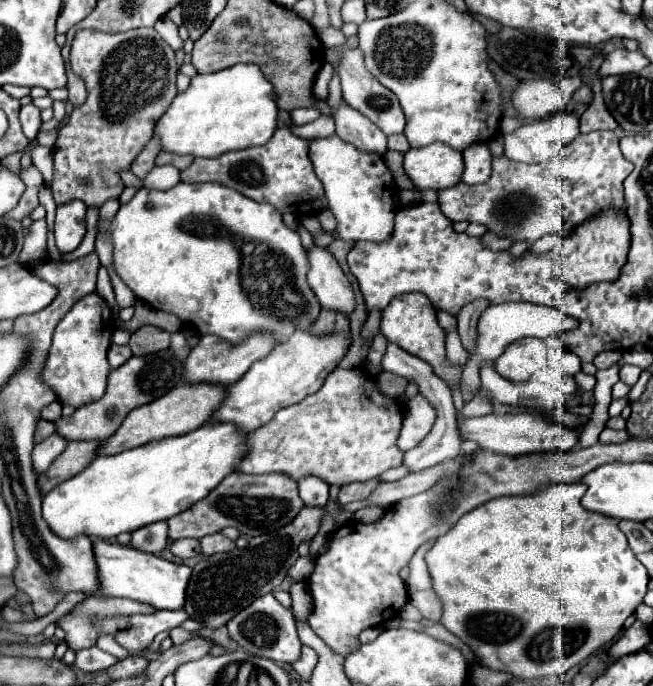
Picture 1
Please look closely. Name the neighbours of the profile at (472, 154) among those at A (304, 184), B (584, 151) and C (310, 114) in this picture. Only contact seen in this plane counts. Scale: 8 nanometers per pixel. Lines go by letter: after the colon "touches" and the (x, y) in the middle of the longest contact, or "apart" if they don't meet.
A: apart
B: touches (481, 182)
C: apart

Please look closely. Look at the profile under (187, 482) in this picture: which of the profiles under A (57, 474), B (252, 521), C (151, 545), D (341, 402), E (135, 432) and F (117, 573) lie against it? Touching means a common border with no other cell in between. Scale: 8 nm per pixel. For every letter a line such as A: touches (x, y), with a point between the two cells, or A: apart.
A: touches (70, 477)
B: touches (201, 498)
C: touches (148, 524)
D: touches (246, 451)
E: touches (152, 441)
F: touches (101, 539)

